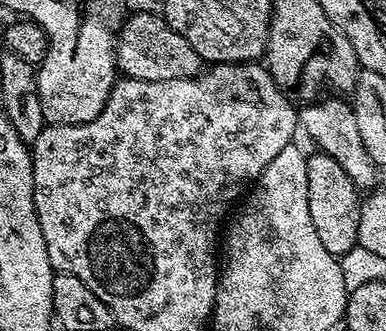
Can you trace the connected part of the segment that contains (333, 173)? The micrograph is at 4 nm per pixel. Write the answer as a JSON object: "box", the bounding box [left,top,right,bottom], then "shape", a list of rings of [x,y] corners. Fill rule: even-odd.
{"box":[306,151,362,258],"shape":[[[317,151],[315,155],[308,156],[306,166],[310,218],[314,218],[314,230],[318,230],[318,239],[322,241],[322,246],[326,246],[332,256],[344,258],[351,248],[357,247],[358,214],[362,196],[354,182],[346,178],[346,170],[342,170],[342,166],[334,162],[334,158],[321,151]]]}

